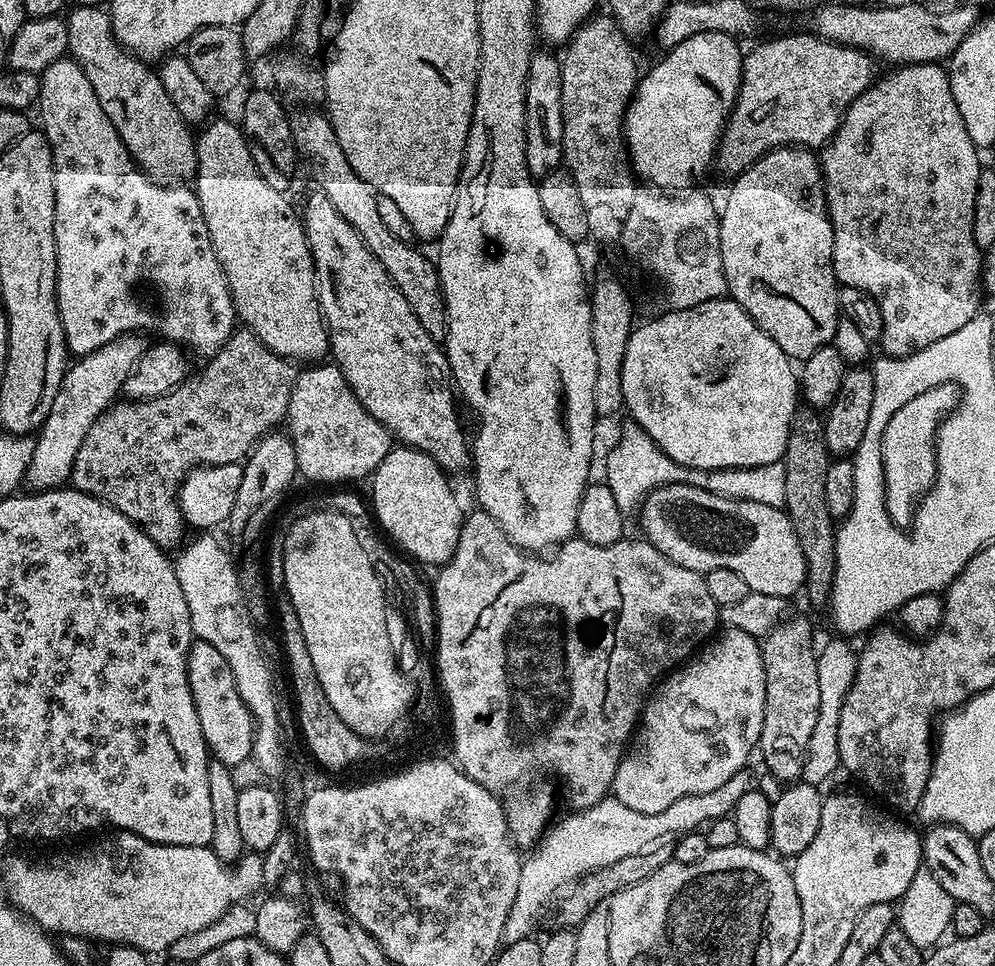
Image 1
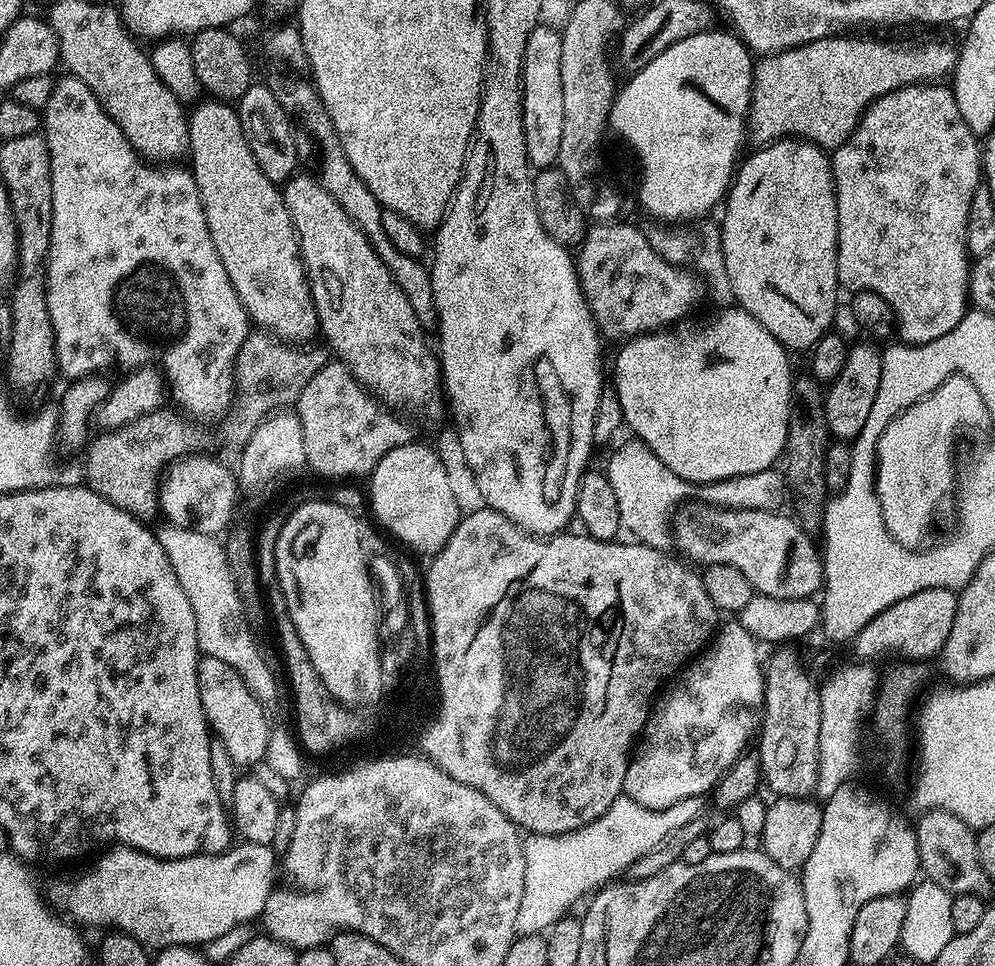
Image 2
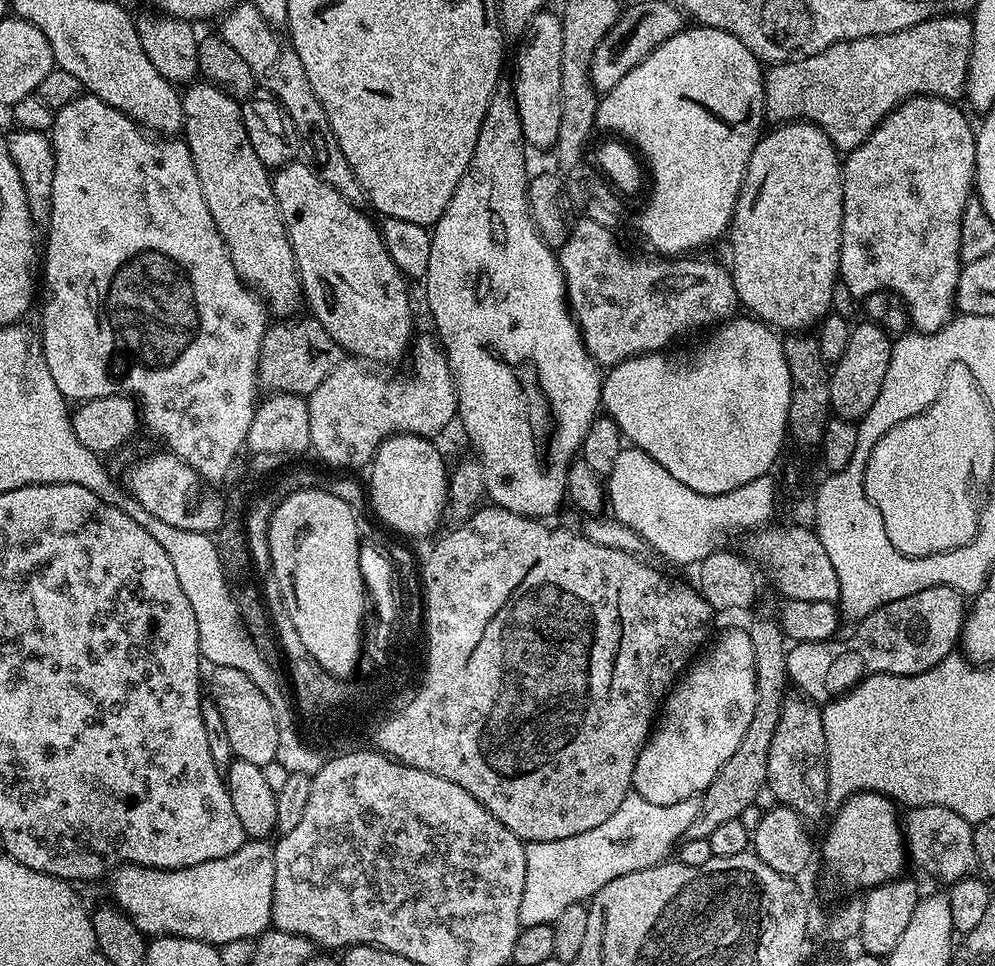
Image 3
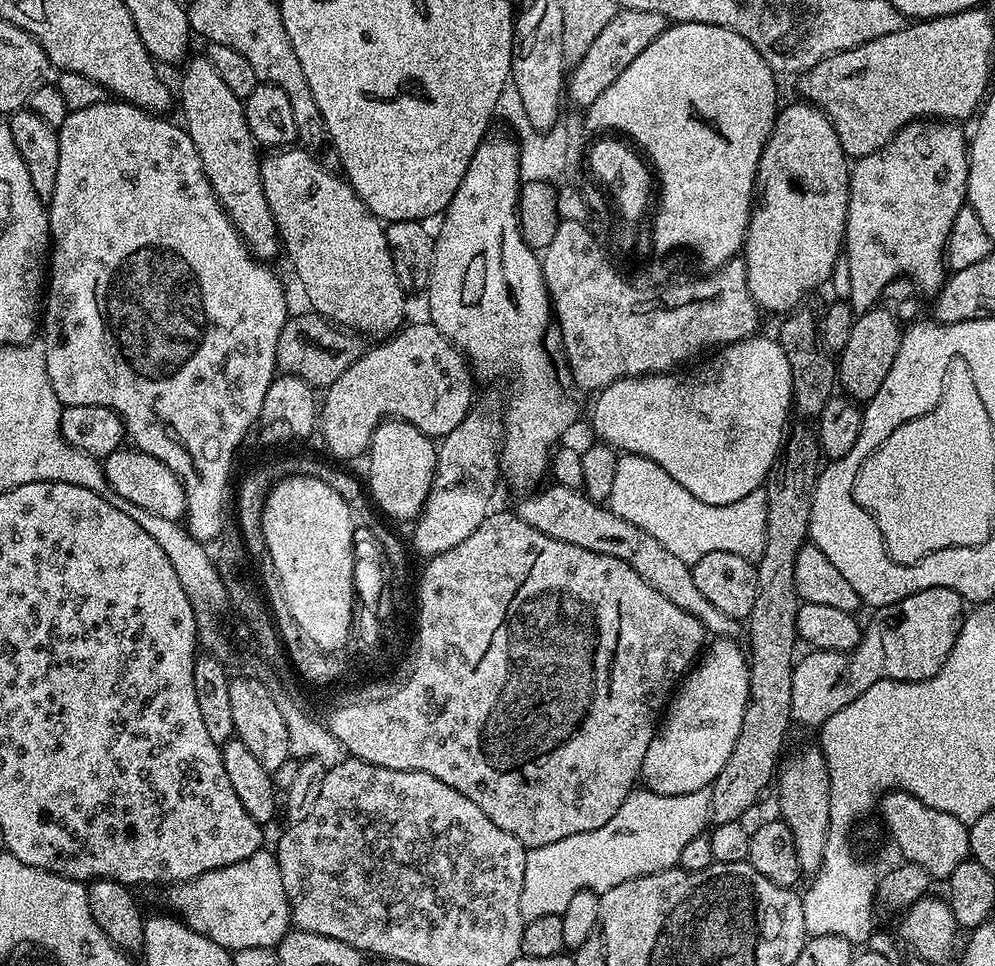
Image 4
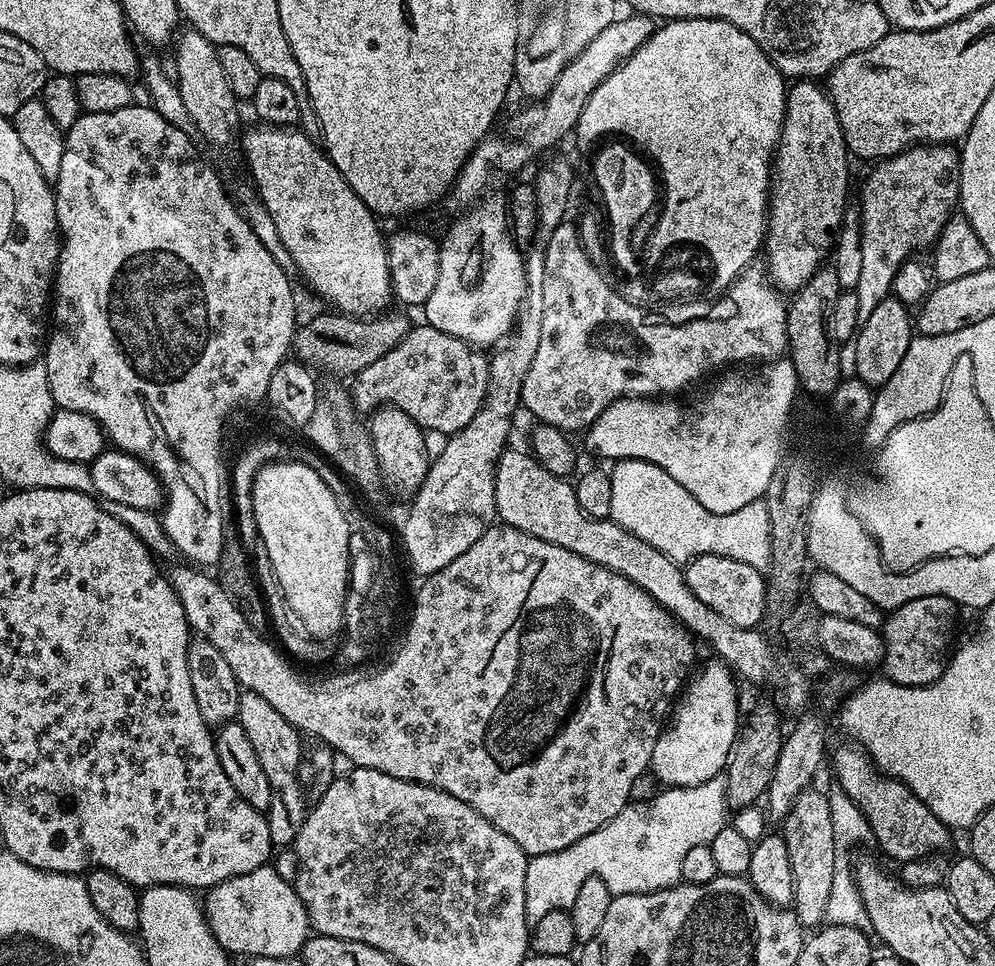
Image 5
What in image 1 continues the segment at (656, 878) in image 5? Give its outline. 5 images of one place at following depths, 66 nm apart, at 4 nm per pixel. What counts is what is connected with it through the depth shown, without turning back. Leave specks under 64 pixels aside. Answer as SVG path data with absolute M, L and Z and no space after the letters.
M745 770L734 774L734 778L730 778L730 782L722 782L718 790L678 798L678 802L666 806L662 814L638 814L638 810L622 806L622 802L615 798L605 798L579 814L568 814L572 816L565 820L557 819L523 857L518 874L518 894L514 894L514 906L510 906L510 914L506 914L506 926L502 926L503 943L513 944L529 939L533 935L532 923L536 915L547 906L548 896L555 897L596 868L610 866L621 858L627 858L629 854L642 854L642 850L654 848L659 840L695 832L720 816L732 814L742 794L754 788L750 772Z

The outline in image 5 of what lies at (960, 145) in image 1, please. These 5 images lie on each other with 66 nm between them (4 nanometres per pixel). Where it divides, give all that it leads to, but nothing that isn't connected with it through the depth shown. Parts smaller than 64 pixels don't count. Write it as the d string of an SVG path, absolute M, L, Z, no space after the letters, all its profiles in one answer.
M951 143L918 144L907 148L905 152L899 152L897 156L889 156L887 160L879 161L873 168L876 169L864 180L864 193L860 196L860 216L858 215L860 241L862 242L862 270L858 273L858 282L856 283L854 291L858 294L858 314L862 318L871 314L874 310L874 306L878 306L878 302L885 299L885 297L891 293L892 279L898 270L898 266L904 263L905 260L920 254L923 248L928 250L935 245L936 240L940 237L942 226L946 226L946 222L954 215L954 209L957 207L960 199L960 153Z

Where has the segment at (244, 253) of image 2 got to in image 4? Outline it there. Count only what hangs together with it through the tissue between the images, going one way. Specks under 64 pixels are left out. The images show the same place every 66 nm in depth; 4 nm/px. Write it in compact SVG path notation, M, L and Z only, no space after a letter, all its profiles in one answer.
M193 55L187 61L183 69L184 77L180 80L180 92L178 88L178 108L184 111L182 127L190 134L194 146L198 150L198 158L202 158L202 170L223 206L224 212L232 220L232 224L240 233L240 239L248 246L248 251L255 259L261 262L272 262L276 255L281 255L282 245L280 235L276 233L274 214L266 202L266 194L262 190L262 178L260 177L261 153L258 151L256 139L250 134L250 126L246 122L244 113L244 100L235 96L234 91L226 86L222 75L208 61L207 55Z

